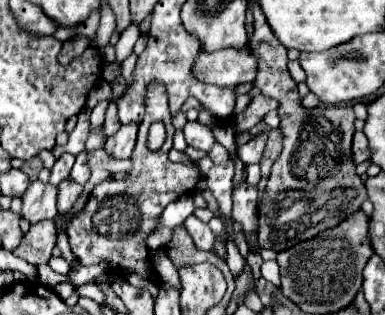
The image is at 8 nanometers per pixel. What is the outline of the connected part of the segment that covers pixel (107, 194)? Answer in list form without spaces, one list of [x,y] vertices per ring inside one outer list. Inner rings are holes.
[[[156,80],[150,82],[144,104],[146,104],[146,112],[144,112],[144,120],[140,122],[138,142],[130,156],[132,168],[126,180],[124,182],[106,180],[98,184],[92,190],[80,216],[76,216],[76,220],[72,220],[72,224],[68,226],[68,236],[70,236],[70,248],[80,264],[100,264],[102,260],[106,260],[108,272],[118,272],[120,276],[140,274],[144,280],[152,280],[154,268],[150,262],[150,248],[146,244],[146,238],[158,226],[158,218],[162,210],[182,194],[194,192],[198,180],[202,180],[204,174],[196,164],[186,166],[186,164],[174,164],[168,160],[174,126],[170,124],[168,92],[164,84]],[[156,120],[164,122],[168,136],[164,146],[158,152],[150,152],[146,148],[146,136],[148,136],[150,124]]]

